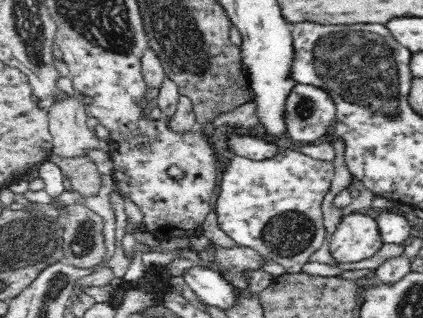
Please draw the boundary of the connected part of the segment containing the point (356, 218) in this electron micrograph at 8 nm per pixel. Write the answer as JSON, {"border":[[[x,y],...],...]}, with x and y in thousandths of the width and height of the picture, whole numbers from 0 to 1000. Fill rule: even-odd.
{"border":[[[832,667],[797,698],[780,792],[799,824],[851,824],[894,799],[908,764],[887,682]]]}

